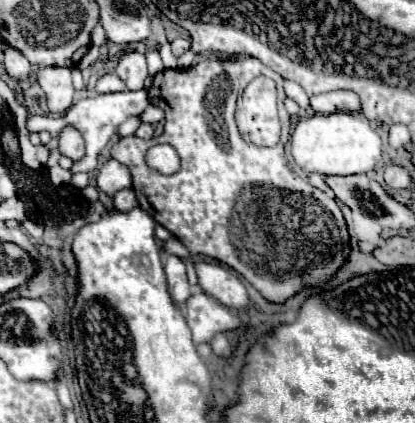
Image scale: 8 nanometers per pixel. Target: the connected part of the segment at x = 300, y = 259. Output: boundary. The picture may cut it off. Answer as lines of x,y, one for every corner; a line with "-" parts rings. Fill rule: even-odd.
245,57
241,61
209,59
199,61
187,69
163,69
153,79
153,85
161,91
161,99
167,103
167,107
163,107
167,111
163,135
155,137
153,141
139,139
137,135
119,139
111,147
111,157
129,167
139,205
157,223
169,229
189,249
191,255
203,253
227,263
237,273
241,273
265,299
283,303
305,285
323,285
341,267
349,253
349,235
335,199
309,185
287,165
283,147
289,133
289,113
283,109
283,105
279,105
283,139
275,147
255,147
241,139
233,119
235,101
247,83
259,75
271,77
275,83
279,83
279,103
283,103
283,79
253,57
-
161,143
175,147
181,159
181,169
173,175
163,175
151,169
145,161
147,151

